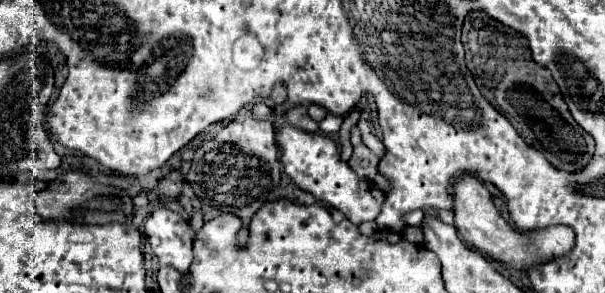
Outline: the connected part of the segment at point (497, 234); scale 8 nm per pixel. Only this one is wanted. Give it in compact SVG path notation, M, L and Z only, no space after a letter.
M462 176L454 184L454 226L470 246L498 260L500 264L512 266L520 272L528 272L530 268L568 254L574 248L576 238L570 226L548 226L540 230L520 232L516 226L512 226L500 216L486 186L474 176Z

